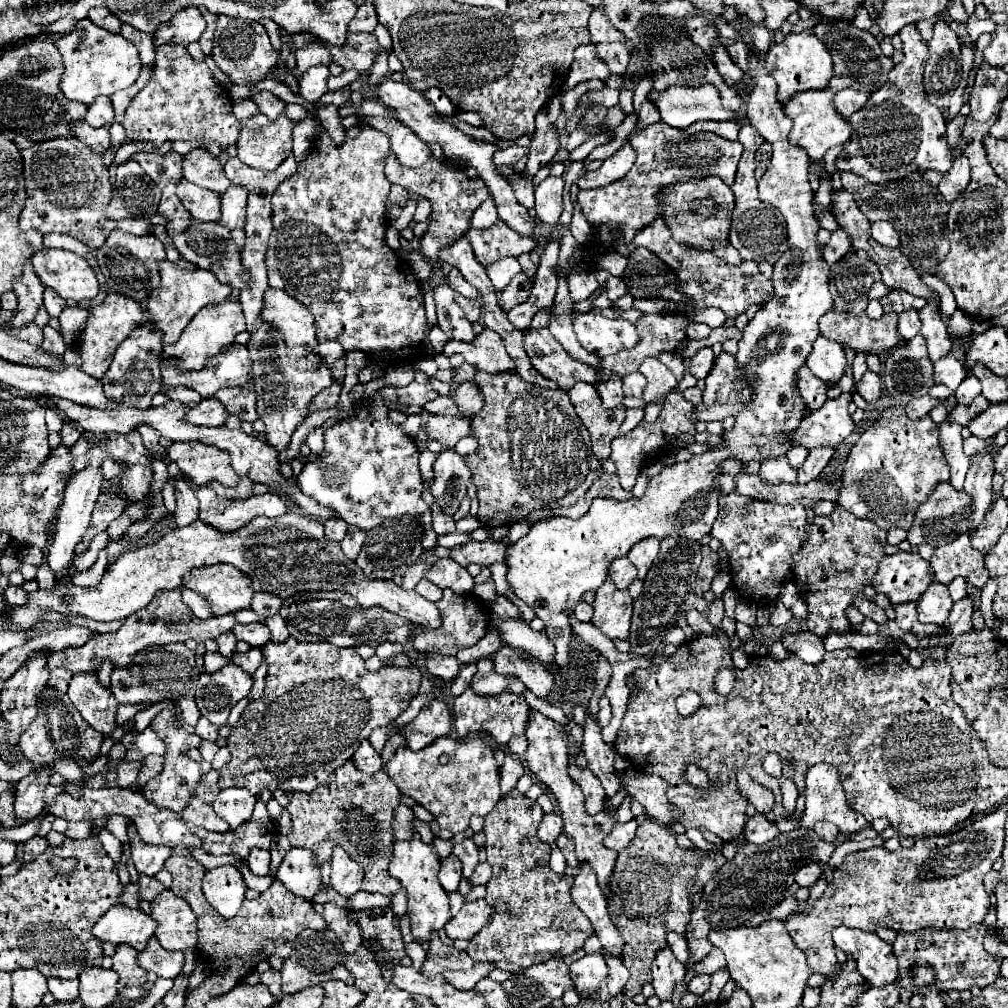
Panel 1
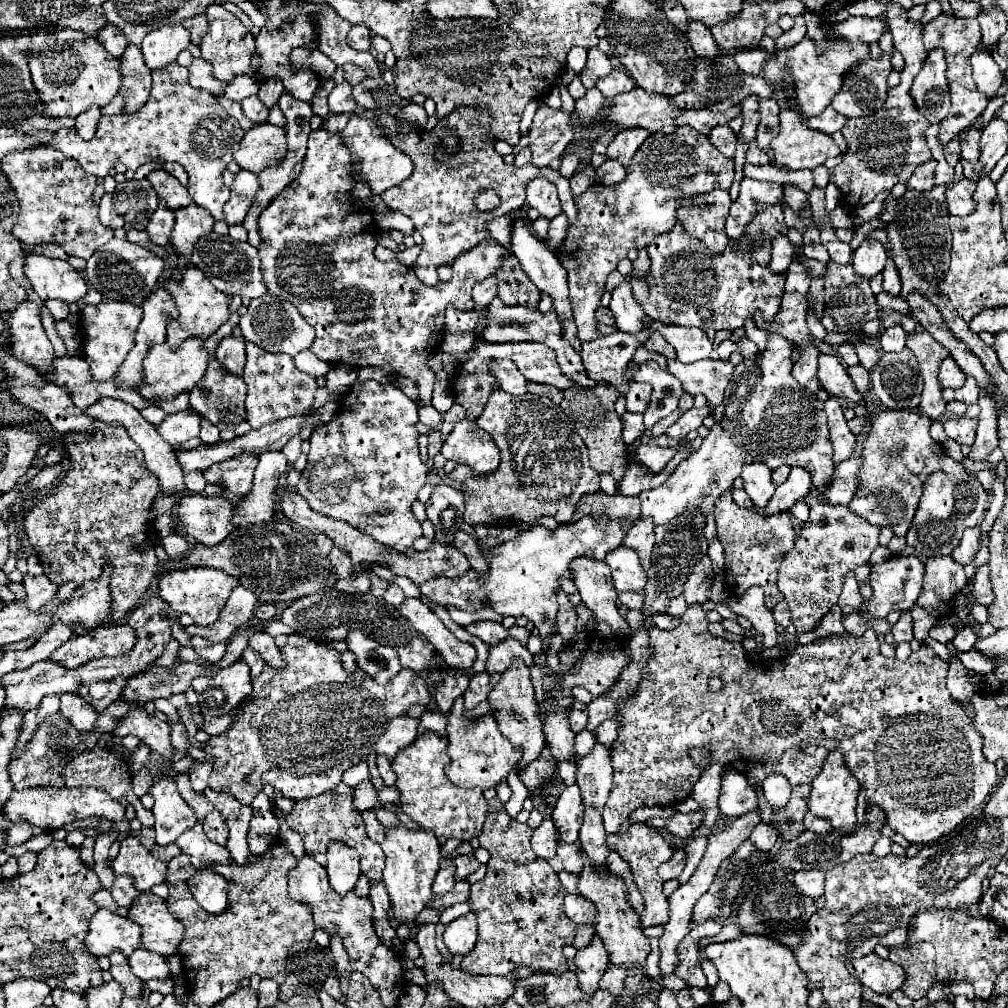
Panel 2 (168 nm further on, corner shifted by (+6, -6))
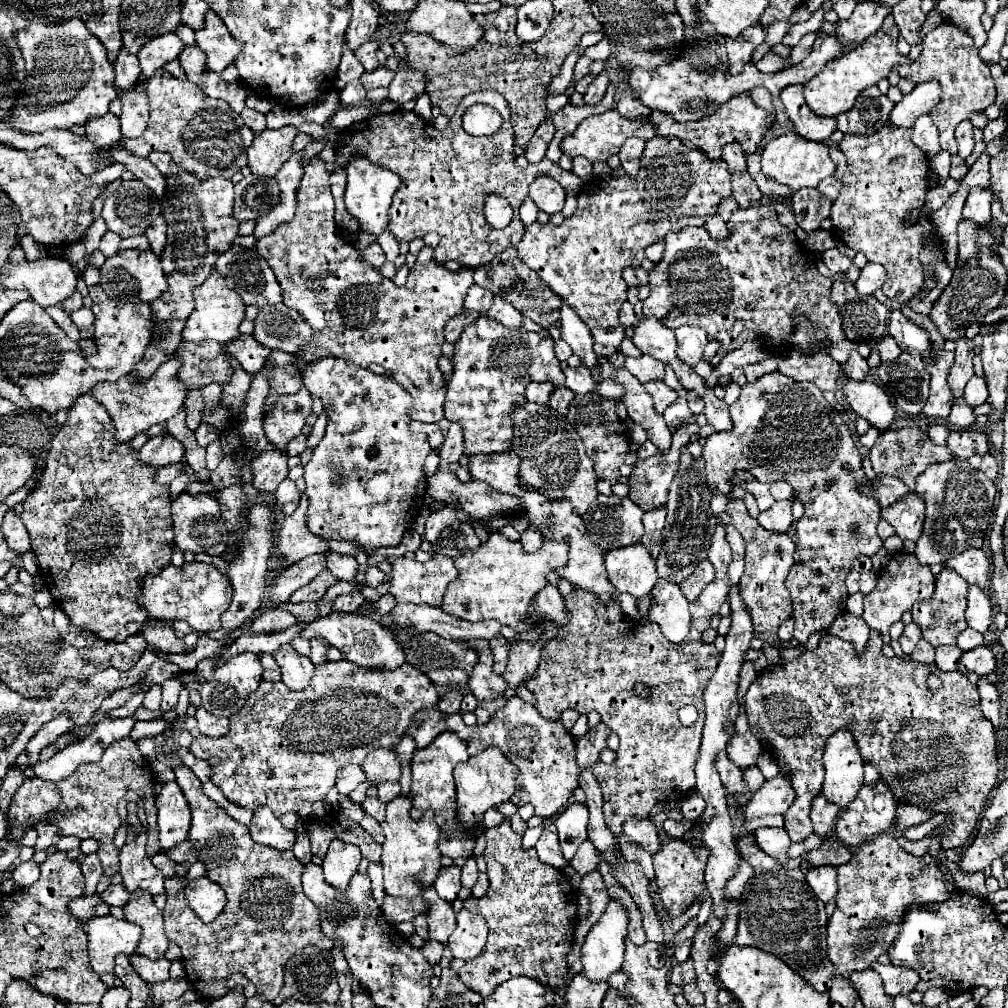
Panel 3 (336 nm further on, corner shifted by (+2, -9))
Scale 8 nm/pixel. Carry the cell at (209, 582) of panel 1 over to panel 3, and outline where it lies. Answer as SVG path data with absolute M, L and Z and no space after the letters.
M190 562L180 568L166 566L158 576L144 578L144 592L140 604L148 610L148 618L154 620L186 620L196 632L212 632L220 628L220 614L228 610L232 602L230 580L214 566Z

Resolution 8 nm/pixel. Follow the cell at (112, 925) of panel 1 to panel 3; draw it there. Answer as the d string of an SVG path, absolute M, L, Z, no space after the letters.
M96 916L86 922L88 954L96 974L114 972L116 954L134 954L140 942L140 926L114 916Z

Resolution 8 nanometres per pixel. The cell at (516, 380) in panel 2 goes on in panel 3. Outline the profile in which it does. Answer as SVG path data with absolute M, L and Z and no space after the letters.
M528 382L526 384L526 398L530 402L536 404L548 404L548 396L552 392L552 384L536 384L536 382Z

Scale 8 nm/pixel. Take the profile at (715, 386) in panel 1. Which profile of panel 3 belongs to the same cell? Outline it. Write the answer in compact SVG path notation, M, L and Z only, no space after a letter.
M688 424L674 432L670 450L658 452L646 460L638 460L634 466L634 474L630 476L630 498L644 510L654 510L664 506L670 482L678 470L680 450L688 444L692 434L698 433L700 427Z

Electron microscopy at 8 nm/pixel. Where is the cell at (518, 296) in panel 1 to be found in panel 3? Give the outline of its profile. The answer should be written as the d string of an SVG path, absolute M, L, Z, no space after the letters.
M508 248L504 254L500 254L500 258L494 258L492 262L476 268L476 284L490 290L494 296L504 298L514 308L518 308L524 316L528 316L530 320L540 324L542 328L556 324L560 320L560 314L558 314L560 298L556 294L552 294L552 290L548 290L548 286L544 286L544 280L534 270L528 270L524 264L516 262L514 256L518 256L516 250Z

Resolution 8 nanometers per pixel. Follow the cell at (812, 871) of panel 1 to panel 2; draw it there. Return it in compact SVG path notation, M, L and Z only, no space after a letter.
M818 869L812 871L796 871L794 885L810 897L820 897L824 893L824 873Z

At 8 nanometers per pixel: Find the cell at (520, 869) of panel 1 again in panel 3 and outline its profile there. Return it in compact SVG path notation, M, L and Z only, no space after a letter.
M504 818L500 826L486 828L484 836L490 886L482 898L466 898L464 908L480 914L490 932L480 956L466 962L458 976L482 996L492 994L498 984L514 976L528 976L552 988L564 988L568 976L566 954L572 950L574 922L578 922L572 884L562 870L540 862L534 848L522 846L522 834L510 828L510 818Z

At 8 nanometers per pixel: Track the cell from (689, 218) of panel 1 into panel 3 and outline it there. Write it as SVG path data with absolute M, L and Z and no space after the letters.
M728 196L728 198L722 198L722 200L720 200L720 204L718 204L718 208L716 208L716 214L722 216L724 220L728 220L734 208L738 208L738 204L736 204L736 200L734 200L732 196Z

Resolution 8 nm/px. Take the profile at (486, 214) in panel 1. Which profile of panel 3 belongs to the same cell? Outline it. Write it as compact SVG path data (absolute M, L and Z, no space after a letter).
M652 138L646 142L642 154L640 172L636 176L622 178L598 178L582 186L578 194L578 208L570 220L564 220L560 226L552 224L528 224L522 240L514 246L520 260L536 270L536 274L558 294L562 296L576 314L590 328L594 338L594 352L614 354L624 338L624 326L618 322L618 310L626 300L626 282L622 280L622 270L632 266L632 260L638 250L644 250L650 244L664 240L668 232L682 230L684 226L704 226L706 218L714 214L716 202L730 196L730 174L722 158L710 160L704 150L690 148L678 138Z

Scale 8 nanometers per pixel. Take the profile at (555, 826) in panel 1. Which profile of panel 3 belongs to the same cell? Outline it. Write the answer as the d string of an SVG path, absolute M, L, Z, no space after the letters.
M554 822L544 824L544 832L542 832L540 840L536 842L536 852L538 852L538 858L550 866L556 866L560 870L564 870L568 866L568 860L564 858L560 844L558 844L558 834L556 834Z

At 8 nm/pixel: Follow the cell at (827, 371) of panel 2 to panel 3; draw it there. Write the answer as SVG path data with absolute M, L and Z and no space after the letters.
M842 378L844 394L852 410L868 420L872 426L884 430L890 426L890 422L896 418L894 406L888 402L888 396L882 392L882 388L870 380L856 382L850 378Z

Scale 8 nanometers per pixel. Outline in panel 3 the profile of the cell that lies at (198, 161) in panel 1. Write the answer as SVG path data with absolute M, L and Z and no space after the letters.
M152 152L148 156L152 160L152 164L162 172L162 174L170 174L172 172L172 158L166 154L166 152Z

